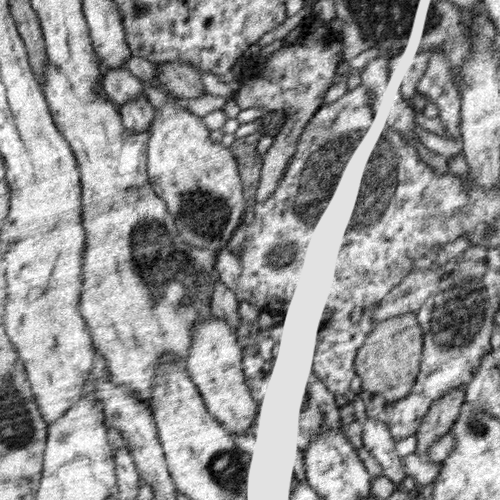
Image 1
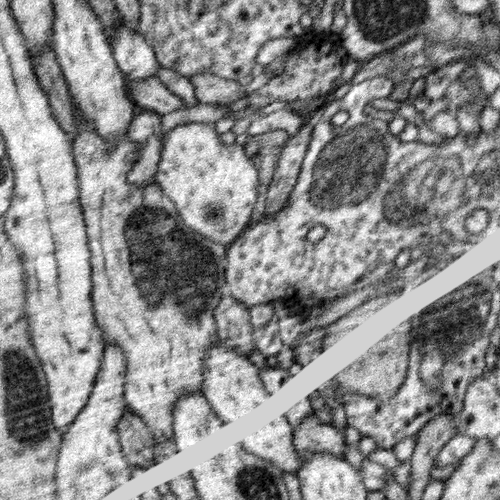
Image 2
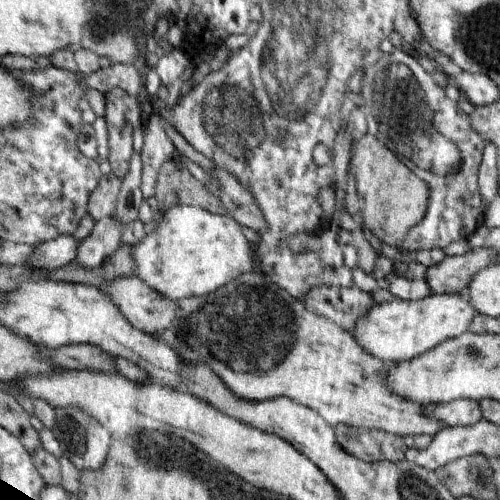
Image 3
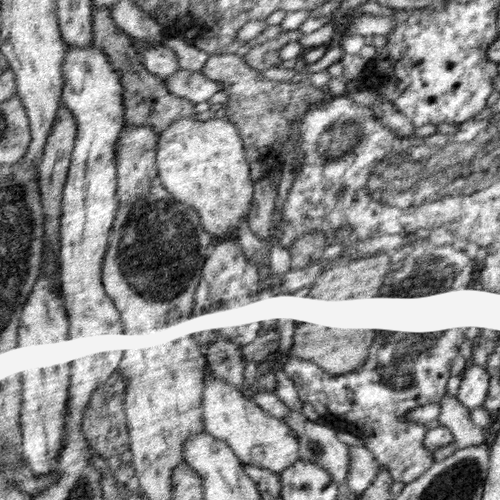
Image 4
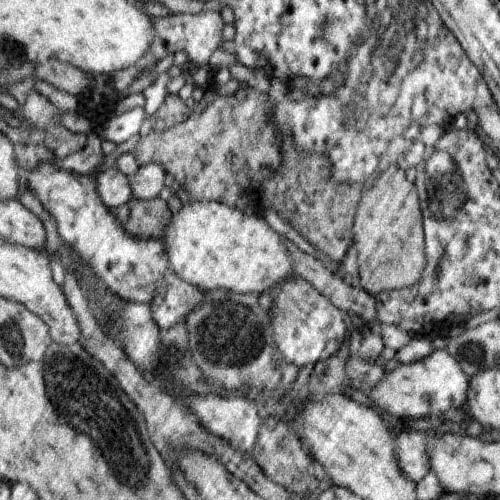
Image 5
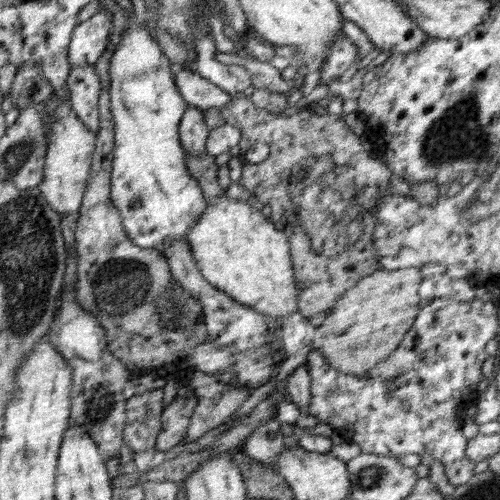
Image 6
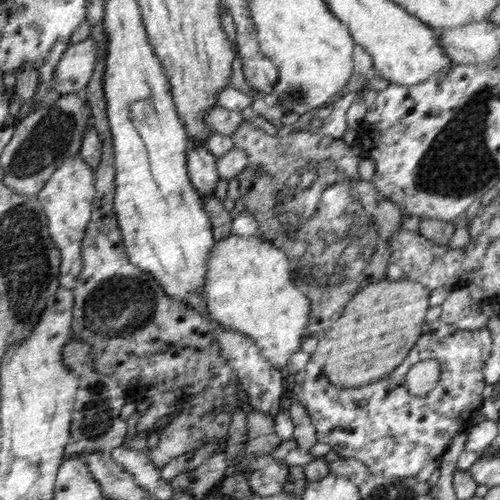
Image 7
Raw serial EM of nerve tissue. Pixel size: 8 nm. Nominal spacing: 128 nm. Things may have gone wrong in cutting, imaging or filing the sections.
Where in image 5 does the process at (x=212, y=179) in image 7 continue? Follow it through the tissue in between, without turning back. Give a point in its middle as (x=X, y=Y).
(x=114, y=186)

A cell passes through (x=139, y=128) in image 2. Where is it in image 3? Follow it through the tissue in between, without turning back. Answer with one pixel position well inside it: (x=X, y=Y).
(x=145, y=307)

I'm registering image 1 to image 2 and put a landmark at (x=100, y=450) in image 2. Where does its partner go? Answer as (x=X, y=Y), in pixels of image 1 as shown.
(x=86, y=451)

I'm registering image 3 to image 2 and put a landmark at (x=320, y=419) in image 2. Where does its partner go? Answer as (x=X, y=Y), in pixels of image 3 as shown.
(x=422, y=269)

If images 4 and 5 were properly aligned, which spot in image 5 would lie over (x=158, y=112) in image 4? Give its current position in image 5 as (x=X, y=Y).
(x=129, y=225)

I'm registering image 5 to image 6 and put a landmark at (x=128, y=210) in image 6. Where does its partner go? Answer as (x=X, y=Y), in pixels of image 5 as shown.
(x=131, y=298)

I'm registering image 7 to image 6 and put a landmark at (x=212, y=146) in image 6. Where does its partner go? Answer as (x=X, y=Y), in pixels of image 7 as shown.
(x=214, y=163)

